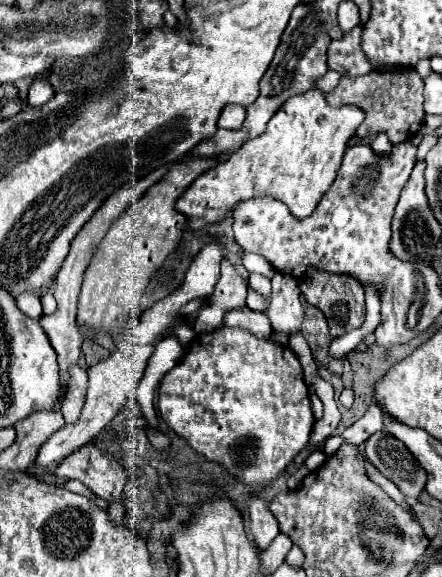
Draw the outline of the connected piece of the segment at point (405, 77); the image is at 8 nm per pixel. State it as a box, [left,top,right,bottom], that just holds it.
[326,69,424,143]

